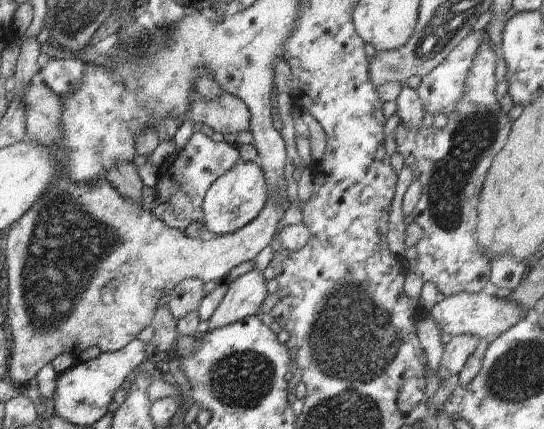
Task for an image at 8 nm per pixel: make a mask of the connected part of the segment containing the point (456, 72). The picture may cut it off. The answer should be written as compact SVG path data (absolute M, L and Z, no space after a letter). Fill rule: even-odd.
M472 31L463 41L455 46L455 49L445 58L444 62L441 62L430 74L427 74L419 84L416 92L421 98L424 110L429 114L444 114L448 116L455 110L457 102L461 100L461 94L465 87L465 78L473 66L473 60L479 46L483 42L489 42L488 34L484 31Z

